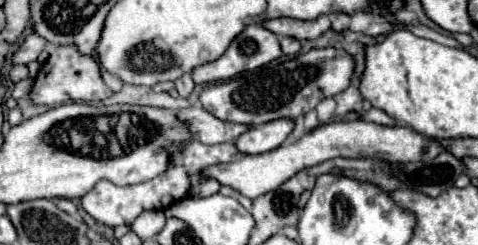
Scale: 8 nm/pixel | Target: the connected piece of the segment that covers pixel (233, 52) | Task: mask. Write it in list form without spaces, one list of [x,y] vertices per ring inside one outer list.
[[[260,23],[256,25],[248,25],[232,43],[230,47],[226,49],[226,53],[212,61],[212,63],[206,63],[206,65],[200,65],[192,71],[192,79],[194,83],[202,85],[202,83],[216,83],[216,81],[226,81],[226,79],[232,79],[244,71],[254,71],[262,65],[268,65],[270,61],[278,59],[282,55],[280,51],[280,43],[278,43],[278,37],[272,33],[272,31],[266,31],[266,27],[262,27]]]

